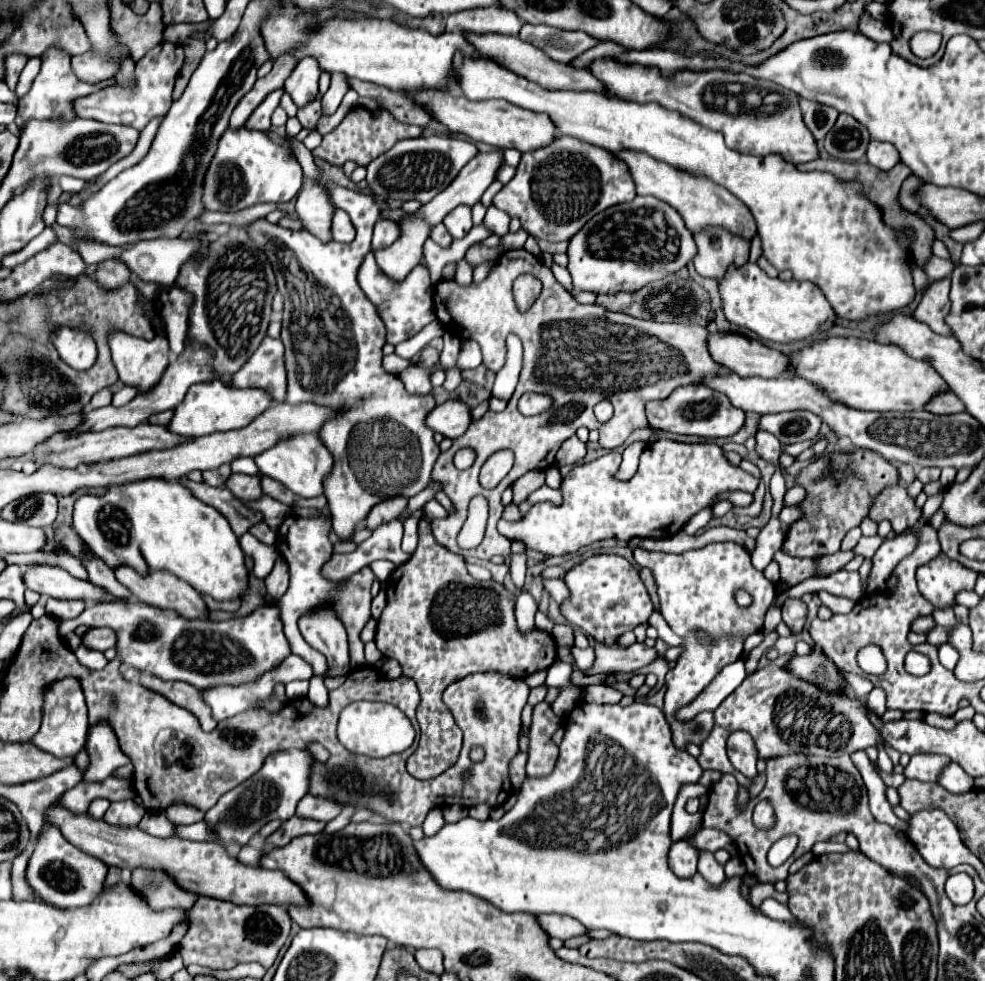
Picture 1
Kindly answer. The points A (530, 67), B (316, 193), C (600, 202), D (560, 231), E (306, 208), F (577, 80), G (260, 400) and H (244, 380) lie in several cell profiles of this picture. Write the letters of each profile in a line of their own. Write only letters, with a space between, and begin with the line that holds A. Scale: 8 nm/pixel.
A F
B E
C D
G
H

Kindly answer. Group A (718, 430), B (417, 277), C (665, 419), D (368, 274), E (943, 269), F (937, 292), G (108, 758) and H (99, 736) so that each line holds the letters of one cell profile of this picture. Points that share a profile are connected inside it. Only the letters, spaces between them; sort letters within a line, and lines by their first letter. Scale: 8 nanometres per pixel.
A C
B D
E
F
G H

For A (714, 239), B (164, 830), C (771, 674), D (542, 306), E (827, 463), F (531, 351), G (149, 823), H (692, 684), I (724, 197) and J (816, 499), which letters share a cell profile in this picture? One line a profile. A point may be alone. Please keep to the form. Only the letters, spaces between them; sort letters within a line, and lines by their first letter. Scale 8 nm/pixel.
A
B G
C
D F
E J
H
I

